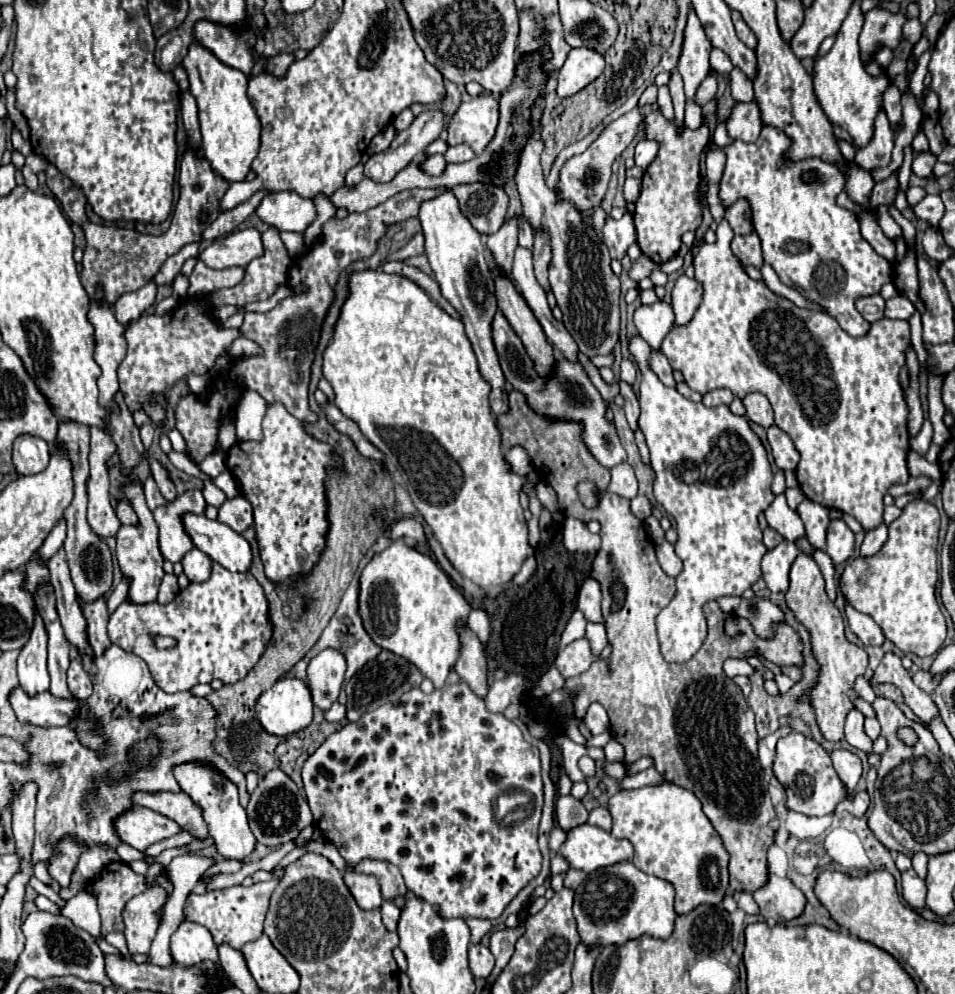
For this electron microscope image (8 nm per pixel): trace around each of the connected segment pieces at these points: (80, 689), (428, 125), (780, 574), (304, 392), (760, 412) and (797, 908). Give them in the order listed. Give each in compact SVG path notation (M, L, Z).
M72 660L70 662L70 668L68 668L68 686L70 686L70 692L76 698L80 698L80 700L88 700L92 696L92 680L84 672L84 668L80 666L80 660Z
M426 110L426 112L418 114L414 118L414 122L406 130L402 130L402 132L396 134L396 138L392 140L392 144L388 146L388 150L372 154L368 158L368 162L364 164L364 176L370 178L370 180L374 180L374 182L378 182L378 184L390 182L400 170L404 170L404 166L408 166L414 160L420 160L420 154L424 154L424 150L428 148L428 144L432 144L440 136L440 132L444 130L446 120L448 120L448 114L442 112L442 110Z
M782 540L776 548L768 550L762 558L762 578L766 580L772 592L786 592L788 590L788 572L798 556L798 548L792 542Z
M406 190L384 204L366 210L364 214L348 214L344 220L330 218L324 224L324 234L318 244L314 244L304 256L294 258L290 266L288 284L292 296L280 300L278 306L266 314L246 312L244 324L240 326L242 334L258 342L264 350L262 356L250 356L234 362L234 372L244 378L244 386L256 390L268 404L282 402L290 414L302 422L314 422L316 414L308 410L308 382L310 382L310 364L314 360L314 348L320 338L320 324L332 304L334 284L338 274L354 260L370 258L376 250L380 236L384 234L386 224L402 222L410 216L416 216L416 210L424 198L432 198L436 190Z
M752 392L752 394L744 396L742 402L746 406L748 420L752 420L754 424L760 424L764 428L770 428L774 424L774 412L772 412L772 406L764 394Z
M772 872L766 884L754 892L754 900L760 906L760 914L772 924L800 916L806 904L804 894L788 878L780 878Z

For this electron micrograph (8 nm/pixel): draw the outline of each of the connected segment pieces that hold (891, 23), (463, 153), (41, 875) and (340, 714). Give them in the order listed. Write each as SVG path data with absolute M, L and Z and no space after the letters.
M882 6L866 12L866 22L860 34L862 60L876 54L876 44L882 42L888 48L896 48L902 42L902 26L906 18L900 12L890 12Z
M464 144L450 146L448 152L444 154L446 162L450 162L450 164L462 164L462 162L468 162L468 160L472 160L474 156L476 156L476 154L472 152L472 148L470 148L470 146L464 146Z
M36 862L36 866L34 866L34 876L36 876L40 882L44 882L44 884L54 886L56 890L60 888L60 886L56 884L56 880L52 880L52 878L48 876L48 870L46 870L46 864L44 864L44 862Z
M340 702L332 704L332 708L324 712L324 718L326 718L328 722L340 722L340 720L344 720L344 718L346 718L346 706L342 706Z

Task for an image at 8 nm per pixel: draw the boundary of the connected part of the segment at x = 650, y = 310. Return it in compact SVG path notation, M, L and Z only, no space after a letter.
M660 300L650 306L640 306L634 312L634 324L640 336L650 344L650 348L660 350L664 336L674 326L674 312L668 302Z

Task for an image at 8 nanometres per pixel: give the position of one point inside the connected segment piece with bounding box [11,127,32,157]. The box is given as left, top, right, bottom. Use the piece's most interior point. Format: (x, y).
(19, 143)

